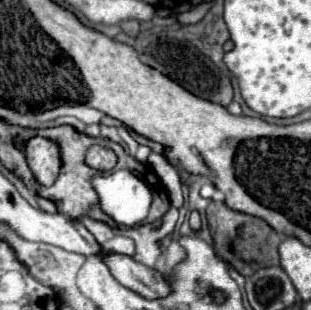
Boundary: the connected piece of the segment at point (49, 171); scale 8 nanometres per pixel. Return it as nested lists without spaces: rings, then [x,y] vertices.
[[[31,137],[29,141],[21,141],[19,147],[23,149],[27,157],[27,165],[33,173],[33,177],[41,185],[53,185],[59,169],[61,169],[61,155],[59,155],[59,145],[51,139],[45,137]]]

